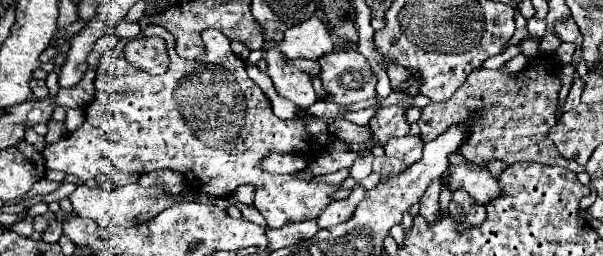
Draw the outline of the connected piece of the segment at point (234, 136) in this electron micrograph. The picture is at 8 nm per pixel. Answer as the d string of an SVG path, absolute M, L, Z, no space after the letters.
M147 25L138 37L159 36L163 38L169 49L169 69L167 73L153 77L135 69L127 63L123 55L125 39L119 39L113 49L107 49L97 67L95 75L95 99L85 109L85 123L69 133L65 139L59 139L53 145L43 149L43 159L47 169L73 173L81 177L81 181L93 179L97 175L111 175L115 171L125 173L151 173L157 169L173 169L187 177L187 183L197 193L207 193L213 197L233 195L239 185L253 183L257 187L255 193L255 207L265 217L267 227L283 227L289 223L299 223L307 219L317 219L319 213L333 201L331 195L341 189L341 185L331 183L315 183L311 179L301 179L297 173L291 175L271 175L261 169L261 161L273 153L279 155L293 155L303 151L321 151L321 145L315 143L315 137L305 127L307 111L299 111L295 119L279 119L271 109L271 101L261 91L257 83L247 77L245 63L231 51L231 39L225 37L217 29L205 29L205 55L197 61L185 61L175 51L175 39L163 27Z

